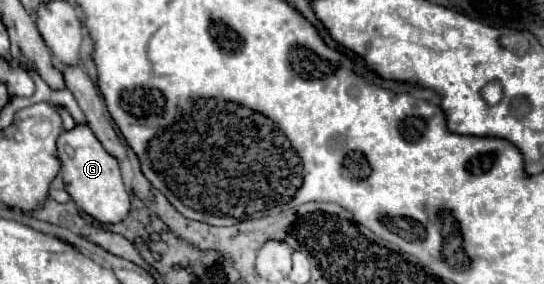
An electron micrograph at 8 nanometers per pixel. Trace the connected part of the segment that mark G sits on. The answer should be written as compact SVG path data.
M78 123L74 129L62 131L56 149L62 163L60 175L76 205L102 223L120 223L130 211L130 195L122 183L118 159L108 155L108 151L102 147L86 123Z

